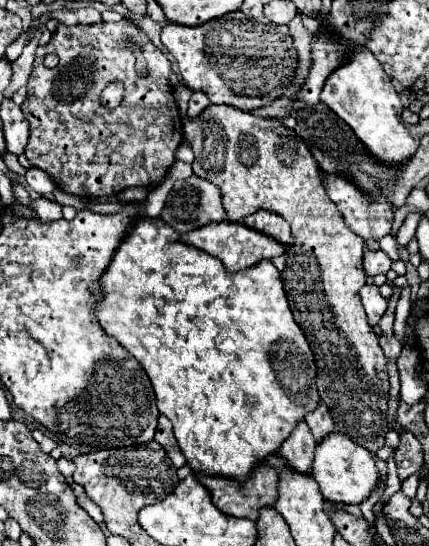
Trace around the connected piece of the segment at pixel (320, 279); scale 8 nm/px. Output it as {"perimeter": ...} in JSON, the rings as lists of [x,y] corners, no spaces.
{"perimeter":[[[209,105],[197,119],[191,121],[185,117],[183,129],[195,153],[193,173],[201,179],[215,183],[221,189],[227,221],[239,223],[259,209],[273,211],[281,215],[285,221],[289,221],[295,245],[289,251],[287,261],[297,261],[297,277],[283,277],[283,285],[295,321],[301,325],[315,353],[317,387],[321,401],[329,407],[339,433],[345,433],[349,439],[365,447],[369,453],[377,453],[381,447],[385,447],[385,435],[389,425],[387,423],[389,375],[385,367],[387,365],[385,353],[377,343],[377,333],[367,323],[367,315],[359,299],[359,289],[367,283],[367,275],[361,265],[365,241],[345,227],[341,213],[325,195],[317,161],[309,153],[307,145],[291,129],[283,127],[279,119],[255,117],[229,105]]]}

